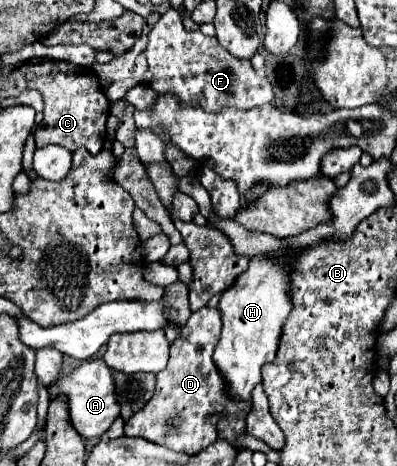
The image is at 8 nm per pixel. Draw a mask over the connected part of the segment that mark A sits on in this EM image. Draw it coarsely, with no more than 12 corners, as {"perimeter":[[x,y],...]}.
{"perimeter":[[88,359],[48,387],[68,397],[70,423],[102,437],[120,415],[112,371]]}

